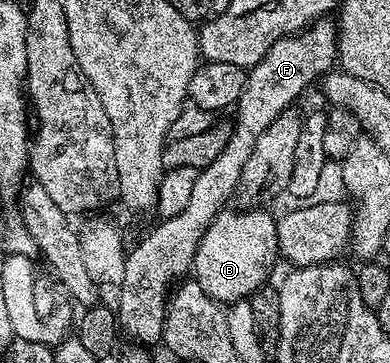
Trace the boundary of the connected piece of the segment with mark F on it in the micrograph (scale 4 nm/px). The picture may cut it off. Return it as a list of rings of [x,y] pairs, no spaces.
[[[329,17],[316,19],[303,32],[295,35],[286,35],[273,43],[269,52],[266,53],[262,61],[251,67],[247,71],[245,89],[241,91],[241,97],[235,106],[235,123],[231,125],[230,141],[223,147],[221,153],[211,163],[206,164],[200,171],[193,185],[189,203],[184,212],[179,213],[173,219],[160,220],[157,227],[151,230],[133,249],[128,250],[125,259],[124,281],[117,287],[119,293],[119,307],[117,306],[117,322],[124,336],[128,335],[139,345],[156,345],[163,342],[163,326],[167,316],[167,305],[169,302],[169,292],[176,281],[192,274],[197,245],[207,232],[209,225],[215,220],[227,206],[227,201],[236,194],[241,177],[241,171],[245,162],[248,161],[253,147],[261,137],[265,129],[273,123],[287,107],[292,106],[295,99],[315,80],[327,74],[334,68],[338,60],[339,33],[338,24]]]

